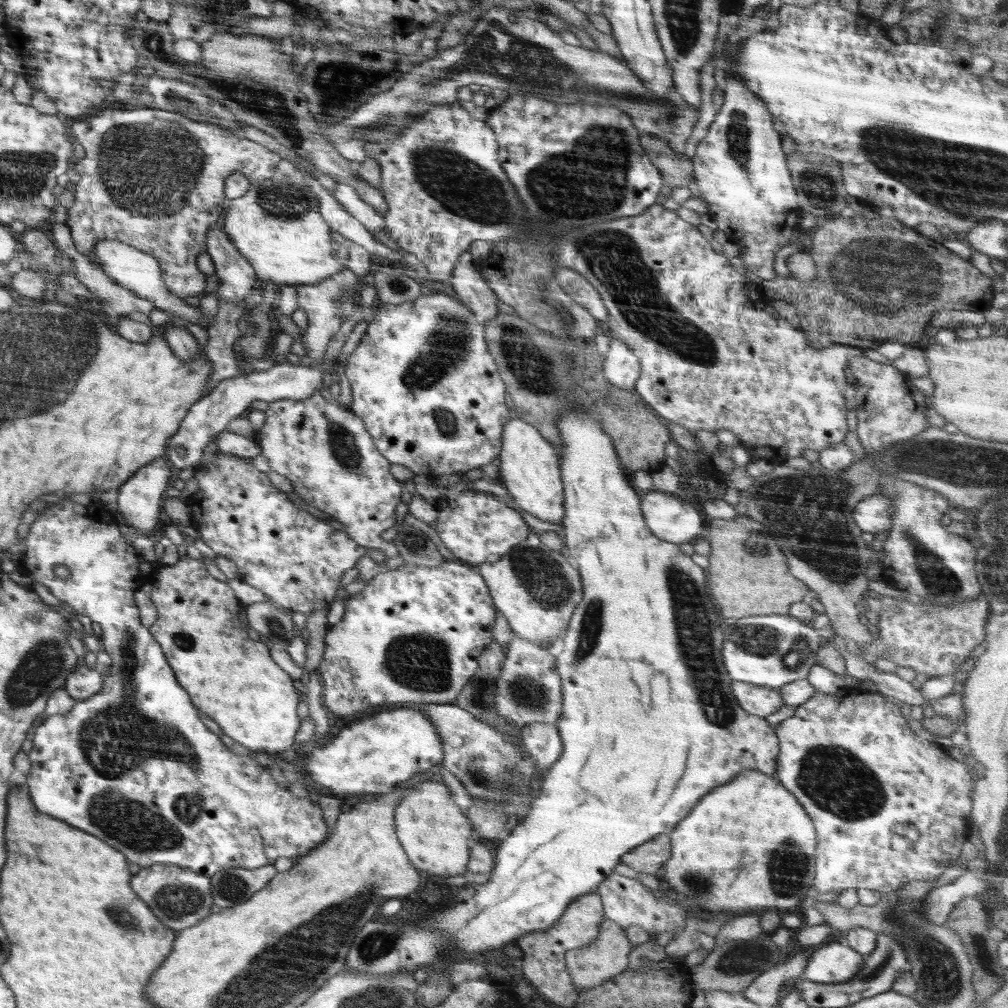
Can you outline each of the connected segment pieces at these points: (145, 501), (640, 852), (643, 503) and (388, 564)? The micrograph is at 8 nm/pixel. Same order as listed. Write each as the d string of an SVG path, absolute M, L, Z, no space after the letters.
M158 457L152 463L146 464L144 468L138 468L138 471L134 472L134 475L118 488L118 511L126 525L143 533L155 532L160 525L160 507L163 506L162 494L169 487L170 473L166 460Z
M664 833L620 856L620 862L630 866L638 874L659 875L671 854L670 833Z
M657 490L644 492L640 496L640 508L648 531L663 541L679 545L686 541L691 542L701 532L705 532L702 521L705 519L692 507L691 503L682 498L674 498Z
M316 391L306 399L278 399L267 406L264 424L256 432L255 438L260 445L260 455L268 459L272 471L284 476L294 486L293 492L305 502L304 507L325 518L340 521L344 525L342 530L355 543L367 550L378 550L384 556L382 563L376 563L375 558L370 556L358 561L354 567L359 570L359 579L368 582L380 573L404 565L405 560L400 556L396 544L381 537L382 532L386 532L397 522L395 510L401 502L402 483L389 472L389 461L376 449L364 423L352 410L340 407L324 391Z

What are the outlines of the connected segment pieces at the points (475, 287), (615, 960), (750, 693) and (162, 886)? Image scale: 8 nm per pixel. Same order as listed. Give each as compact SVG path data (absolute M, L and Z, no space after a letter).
M457 264L448 280L458 294L458 298L476 315L480 322L496 318L498 312L498 297L484 280L475 266Z
M606 918L602 920L600 926L599 936L595 939L594 943L566 952L566 971L569 973L576 992L587 990L587 988L594 988L601 982L606 982L606 980L610 980L610 978L625 972L628 968L632 947L627 940L625 930L619 924Z
M732 681L730 686L739 705L748 714L767 717L784 705L784 700L777 689L739 681Z
M167 864L137 868L133 878L133 891L152 909L154 916L167 928L176 932L191 928L212 914L212 890L210 877L187 868Z

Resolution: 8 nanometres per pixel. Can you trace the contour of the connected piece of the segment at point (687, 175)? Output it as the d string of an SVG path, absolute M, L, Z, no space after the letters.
M640 132L640 146L646 152L648 160L658 168L667 184L687 188L694 180L694 165L685 153L674 151L668 143L662 143L655 133Z

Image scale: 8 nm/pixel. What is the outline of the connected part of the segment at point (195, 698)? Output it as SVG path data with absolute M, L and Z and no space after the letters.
M191 553L181 557L176 564L156 563L148 581L152 584L150 596L158 614L157 620L150 626L150 632L162 647L176 680L190 695L192 704L210 716L232 740L249 750L289 754L301 724L294 679L270 658L264 644L252 642L252 638L246 634L249 630L244 630L239 621L241 602L235 592L226 582L212 577L203 559L191 558Z

